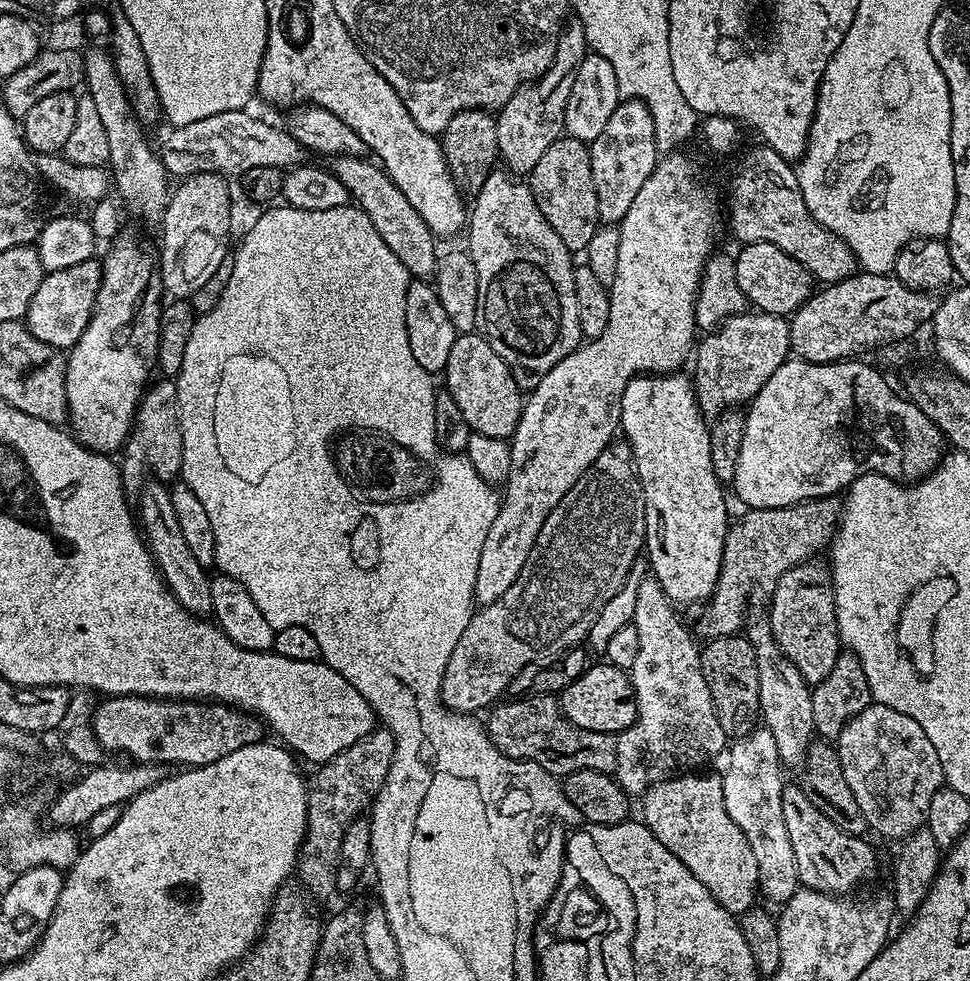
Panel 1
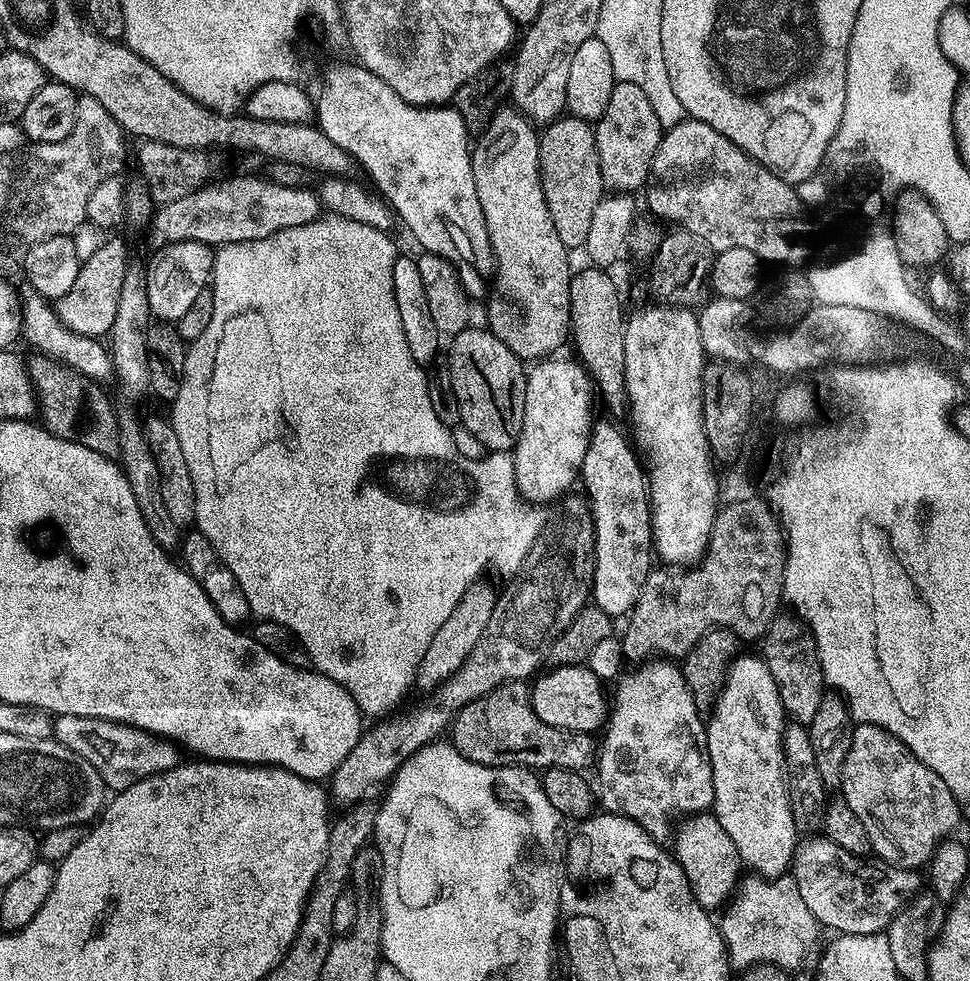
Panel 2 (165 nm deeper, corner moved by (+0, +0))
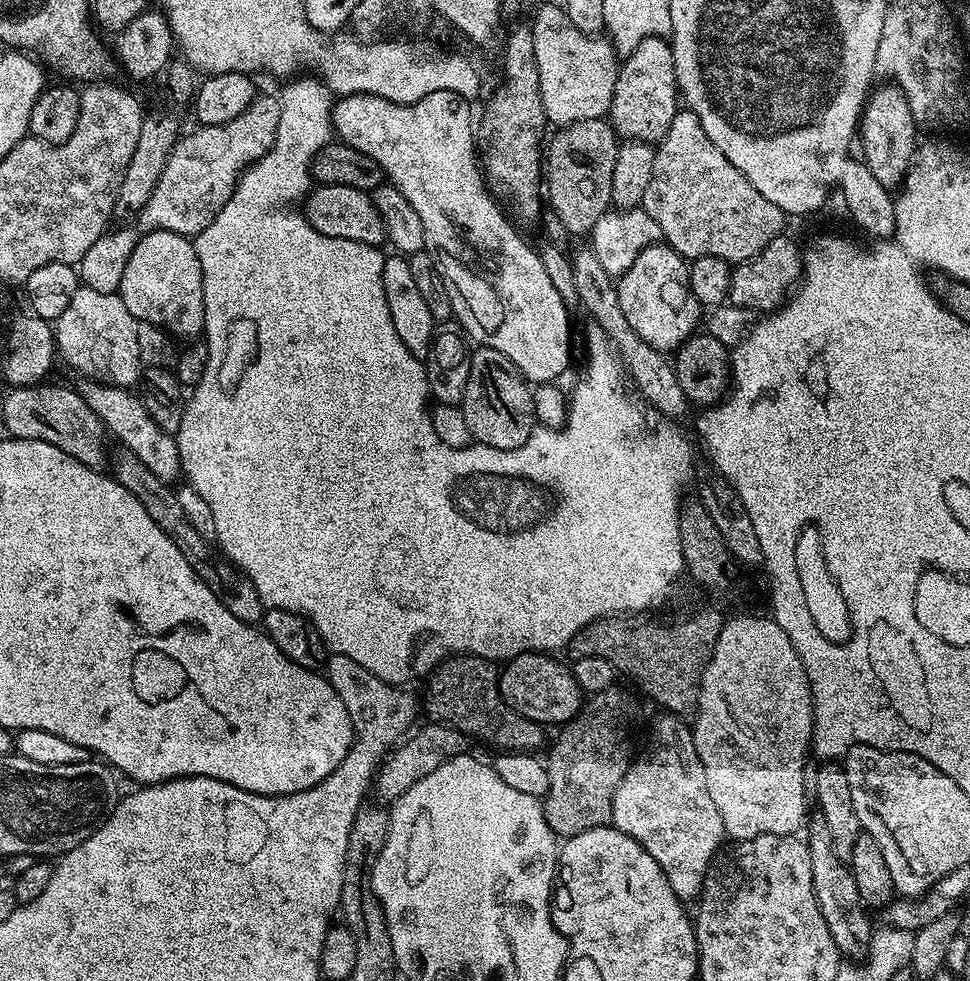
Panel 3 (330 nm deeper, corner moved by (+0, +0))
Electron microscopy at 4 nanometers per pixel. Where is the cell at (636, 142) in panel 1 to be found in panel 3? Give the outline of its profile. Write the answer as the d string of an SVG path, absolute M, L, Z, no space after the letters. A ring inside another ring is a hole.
M651 36L642 41L638 50L623 57L614 82L614 98L610 102L607 119L617 137L625 141L641 140L643 144L657 145L670 130L678 111L676 67L672 46L667 39Z

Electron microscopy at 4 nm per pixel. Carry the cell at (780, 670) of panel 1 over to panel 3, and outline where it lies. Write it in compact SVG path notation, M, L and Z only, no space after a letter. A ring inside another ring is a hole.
M819 810L811 813L806 824L806 832L807 828L810 878L814 878L814 898L818 902L818 910L822 910L822 918L826 918L830 938L834 938L834 946L838 946L841 957L852 962L863 961L868 954L868 944L874 931L874 924L868 918L869 909L858 894L852 869L841 861L840 855L834 850L834 838L830 838L830 826L826 826L826 818L822 818Z

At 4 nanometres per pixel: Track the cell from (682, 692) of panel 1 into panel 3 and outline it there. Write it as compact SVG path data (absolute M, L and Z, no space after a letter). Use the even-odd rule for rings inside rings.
M660 714L652 724L652 736L653 748L629 763L618 790L614 790L611 827L630 834L662 866L670 890L680 901L695 901L708 867L726 840L722 814L706 790L706 770L702 770L692 728L678 716Z

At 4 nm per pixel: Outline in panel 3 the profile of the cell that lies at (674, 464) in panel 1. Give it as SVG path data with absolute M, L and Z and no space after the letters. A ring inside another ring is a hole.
M661 242L659 244L646 246L646 250L642 250L642 254L638 254L638 258L634 258L634 266L630 266L630 270L623 272L615 281L615 285L616 293L618 294L618 306L622 306L622 314L626 314L626 322L634 328L634 334L638 334L638 338L642 338L642 342L649 344L655 352L661 352L663 354L675 353L676 349L679 348L680 345L685 344L697 331L696 323L699 325L702 320L702 306L694 298L694 294L688 289L688 270L685 257L677 254L674 249L669 248L667 243Z

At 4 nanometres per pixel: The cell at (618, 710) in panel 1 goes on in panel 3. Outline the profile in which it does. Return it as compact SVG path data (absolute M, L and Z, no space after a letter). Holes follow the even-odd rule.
M523 652L507 661L499 673L500 693L504 705L541 726L563 726L582 711L582 693L567 663L559 664L557 657L543 652Z

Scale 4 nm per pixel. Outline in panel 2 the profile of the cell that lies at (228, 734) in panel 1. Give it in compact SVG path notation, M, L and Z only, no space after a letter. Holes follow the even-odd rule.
M62 714L55 717L52 722L51 739L66 746L66 750L74 750L74 754L78 754L78 758L86 758L86 762L90 762L90 766L94 766L94 770L98 770L98 774L102 774L105 789L111 790L113 793L134 786L134 782L142 782L142 778L150 778L154 774L175 768L182 760L181 749L169 740L162 740L158 736L138 730L129 724L118 724L100 718L82 718L78 714Z

